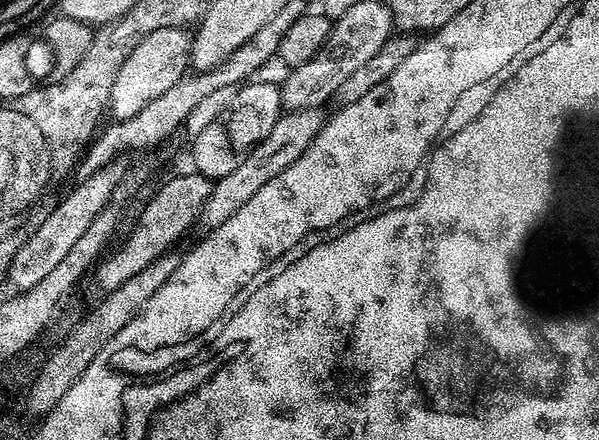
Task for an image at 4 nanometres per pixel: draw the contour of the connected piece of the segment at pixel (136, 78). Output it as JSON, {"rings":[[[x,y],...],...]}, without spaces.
{"rings":[[[183,26],[158,28],[158,32],[150,32],[150,36],[146,36],[134,48],[134,52],[122,60],[122,68],[118,68],[118,76],[114,76],[114,88],[110,88],[108,101],[108,110],[113,114],[111,117],[119,120],[138,116],[146,104],[151,104],[153,100],[158,100],[158,96],[174,88],[174,84],[178,84],[178,80],[189,73],[192,39],[193,35]]]}

